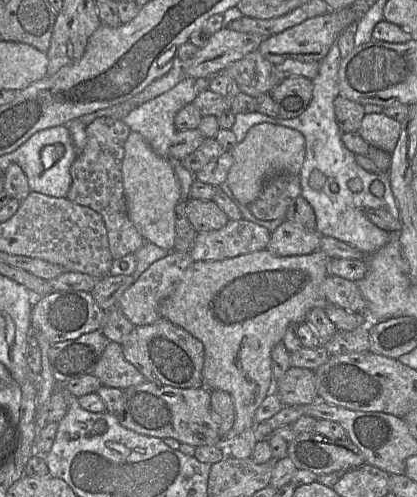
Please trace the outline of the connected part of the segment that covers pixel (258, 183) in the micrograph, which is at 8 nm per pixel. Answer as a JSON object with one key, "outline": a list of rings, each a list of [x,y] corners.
{"outline":[[[260,123],[252,126],[245,139],[237,143],[230,153],[233,164],[226,182],[239,202],[249,206],[258,198],[269,177],[277,173],[300,174],[306,155],[306,143],[302,133],[295,129]]]}

